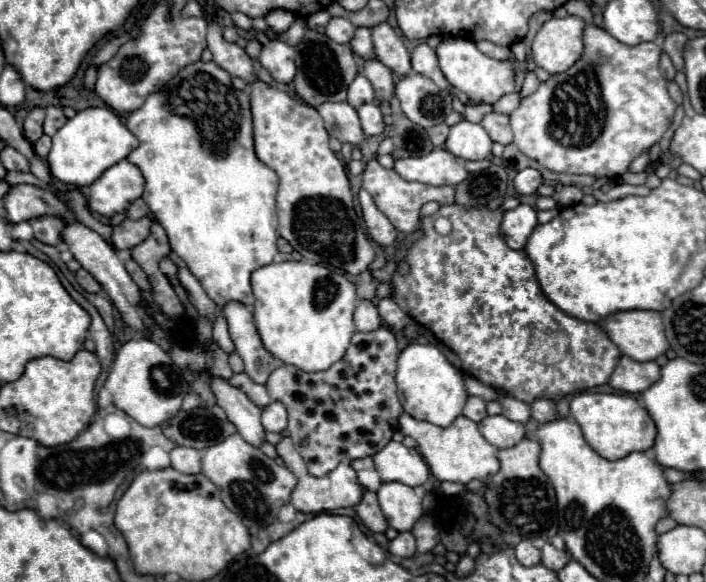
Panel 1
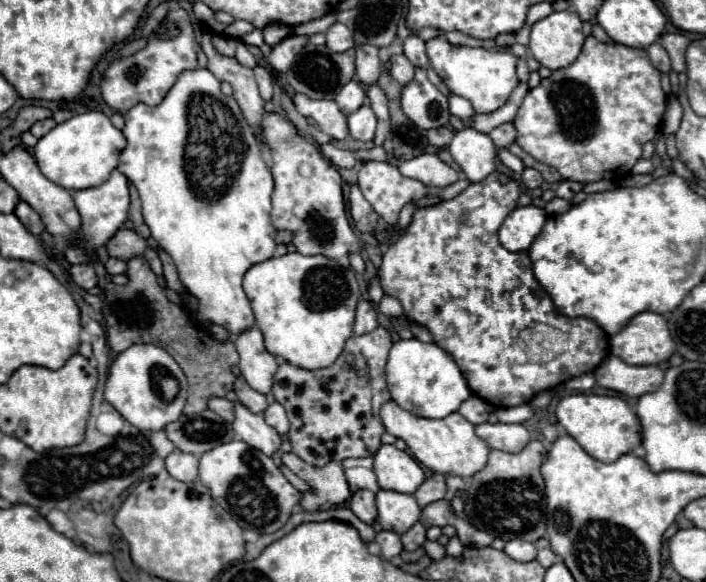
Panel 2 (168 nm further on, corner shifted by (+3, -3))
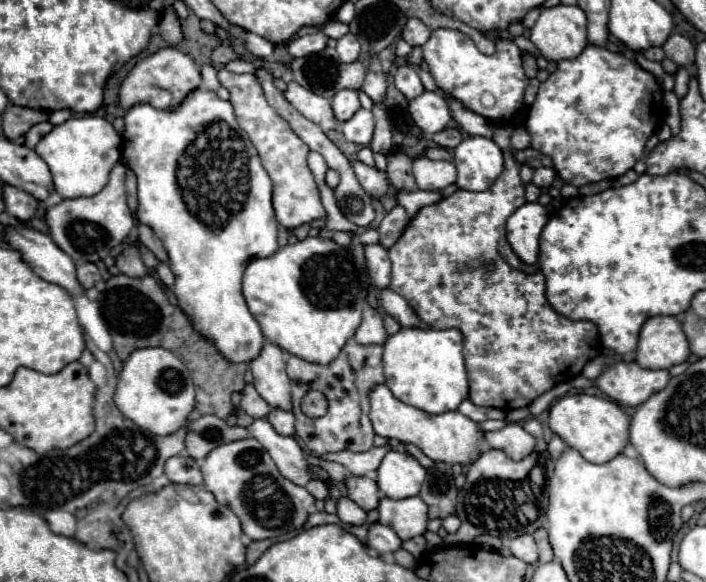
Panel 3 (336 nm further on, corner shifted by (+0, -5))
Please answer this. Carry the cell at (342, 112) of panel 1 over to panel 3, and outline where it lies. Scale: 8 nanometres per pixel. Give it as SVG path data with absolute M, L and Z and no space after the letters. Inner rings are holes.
M290 81L288 87L286 87L286 91L282 95L304 117L308 117L310 121L318 123L324 133L338 127L338 121L334 119L334 113L332 113L332 107L330 107L330 101L328 99L312 93L310 89L304 89L296 81Z

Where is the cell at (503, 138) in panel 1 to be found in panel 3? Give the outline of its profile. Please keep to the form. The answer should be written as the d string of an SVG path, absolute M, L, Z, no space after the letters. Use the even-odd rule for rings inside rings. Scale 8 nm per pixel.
M516 127L510 141L512 141L512 149L516 149L516 151L530 147L530 135L528 135L528 131L524 127Z

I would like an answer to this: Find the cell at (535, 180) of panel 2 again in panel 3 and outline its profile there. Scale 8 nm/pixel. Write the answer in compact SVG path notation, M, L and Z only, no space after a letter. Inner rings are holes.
M538 167L538 169L534 169L532 183L534 183L536 187L540 187L540 189L546 189L546 187L552 185L554 177L556 177L556 171L554 171L552 167Z

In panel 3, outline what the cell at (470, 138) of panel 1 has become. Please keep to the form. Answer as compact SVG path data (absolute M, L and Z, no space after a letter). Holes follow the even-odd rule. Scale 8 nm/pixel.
M466 137L454 149L454 165L458 169L456 185L466 191L486 191L504 169L500 147L492 139L486 139L486 137Z

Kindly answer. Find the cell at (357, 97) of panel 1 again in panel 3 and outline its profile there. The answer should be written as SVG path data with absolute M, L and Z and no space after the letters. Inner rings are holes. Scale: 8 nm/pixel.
M342 89L332 97L332 111L340 123L348 121L358 109L360 109L360 101L354 89Z

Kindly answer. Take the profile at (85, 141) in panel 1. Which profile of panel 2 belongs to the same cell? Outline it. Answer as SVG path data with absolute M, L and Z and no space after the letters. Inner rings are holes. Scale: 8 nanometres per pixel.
M87 111L53 127L39 139L33 153L41 173L49 181L59 183L63 189L79 191L103 183L103 179L117 169L119 151L123 151L123 147L127 147L127 139L123 139L123 133L111 125L109 117L101 111Z

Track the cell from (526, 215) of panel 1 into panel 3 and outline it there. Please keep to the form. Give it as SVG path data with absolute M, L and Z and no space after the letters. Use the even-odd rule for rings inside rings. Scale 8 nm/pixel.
M524 203L508 217L508 243L528 265L534 265L538 259L538 239L546 221L548 211L540 203Z

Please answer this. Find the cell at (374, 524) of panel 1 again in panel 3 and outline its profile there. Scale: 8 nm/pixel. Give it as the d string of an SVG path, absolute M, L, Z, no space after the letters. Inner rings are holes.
M346 477L346 491L348 497L358 503L364 511L376 509L378 501L380 501L380 489L376 485L376 481L368 479L368 477Z

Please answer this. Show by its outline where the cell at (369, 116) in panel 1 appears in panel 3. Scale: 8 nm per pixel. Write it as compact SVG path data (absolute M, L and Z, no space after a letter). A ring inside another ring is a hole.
M358 109L358 113L354 113L352 119L344 121L340 125L340 129L342 129L342 135L346 141L358 143L358 145L368 145L372 141L372 133L374 133L372 111Z

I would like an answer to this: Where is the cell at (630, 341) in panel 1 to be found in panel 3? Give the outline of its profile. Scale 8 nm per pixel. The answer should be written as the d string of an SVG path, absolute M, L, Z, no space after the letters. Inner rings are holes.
M650 317L642 331L636 351L636 363L646 369L670 369L686 361L690 345L676 317Z

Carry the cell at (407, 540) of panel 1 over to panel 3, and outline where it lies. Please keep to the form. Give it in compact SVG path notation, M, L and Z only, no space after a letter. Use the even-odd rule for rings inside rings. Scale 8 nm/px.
M372 523L368 527L368 541L366 541L366 545L370 549L376 549L382 555L386 551L390 551L390 553L398 551L402 547L402 541L390 527L386 527L382 523Z

